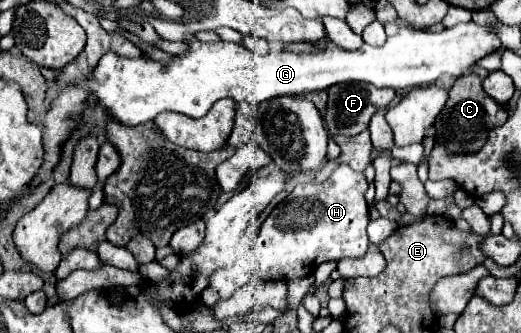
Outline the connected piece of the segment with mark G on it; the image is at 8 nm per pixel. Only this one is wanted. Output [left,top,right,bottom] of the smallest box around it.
[28,17,502,191]

